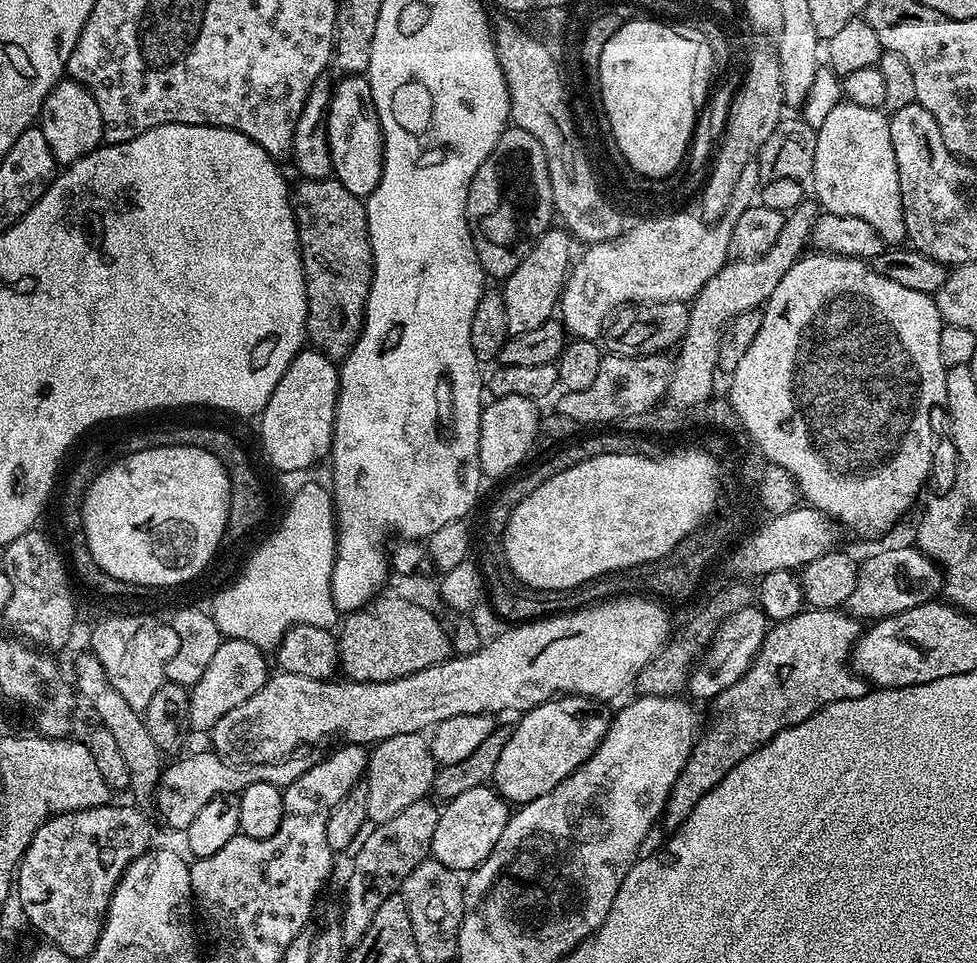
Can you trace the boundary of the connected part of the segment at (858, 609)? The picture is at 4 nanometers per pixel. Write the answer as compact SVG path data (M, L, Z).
M915 546L884 548L859 561L858 582L850 594L846 611L861 622L884 620L911 608L935 601L941 595L944 574L939 564Z

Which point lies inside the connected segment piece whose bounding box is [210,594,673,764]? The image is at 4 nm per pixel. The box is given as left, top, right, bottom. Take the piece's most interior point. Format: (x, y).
(596, 651)

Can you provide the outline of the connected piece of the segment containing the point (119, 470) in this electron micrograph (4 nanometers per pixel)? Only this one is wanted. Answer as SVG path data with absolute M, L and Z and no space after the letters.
M162 446L119 459L102 468L80 507L84 540L94 562L106 574L141 589L172 588L194 579L222 548L230 502L227 470L214 454L194 446Z

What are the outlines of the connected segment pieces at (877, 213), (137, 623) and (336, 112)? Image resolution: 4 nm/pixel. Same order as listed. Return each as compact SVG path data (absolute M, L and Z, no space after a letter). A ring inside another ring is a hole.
M847 102L834 106L822 126L816 129L810 184L813 184L815 199L824 212L861 218L877 230L887 245L898 246L907 239L907 232L888 122L889 117L879 108Z
M108 616L92 628L90 651L102 662L110 686L126 700L130 710L141 714L150 706L150 698L165 684L166 664L178 650L178 635L171 623L156 616Z
M367 75L344 76L335 81L328 107L328 145L332 176L350 194L367 198L375 190L384 169L384 135L370 94Z

